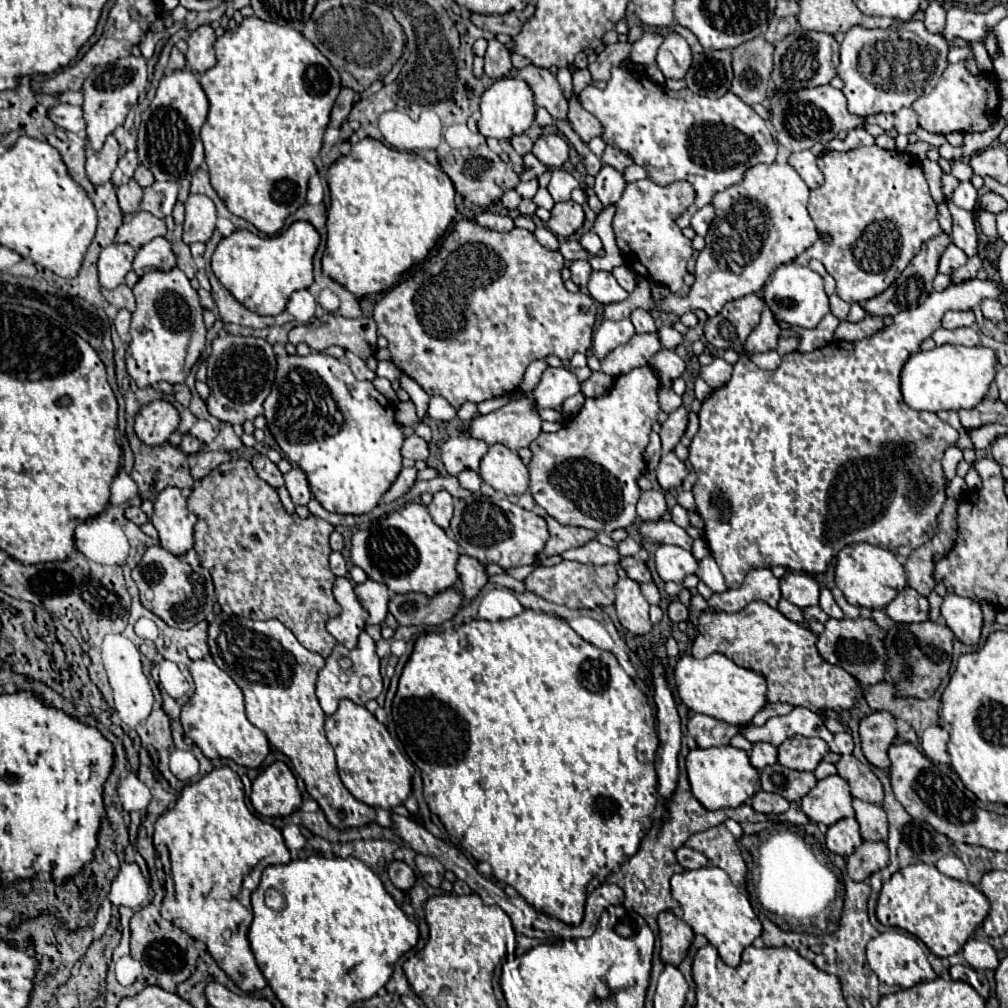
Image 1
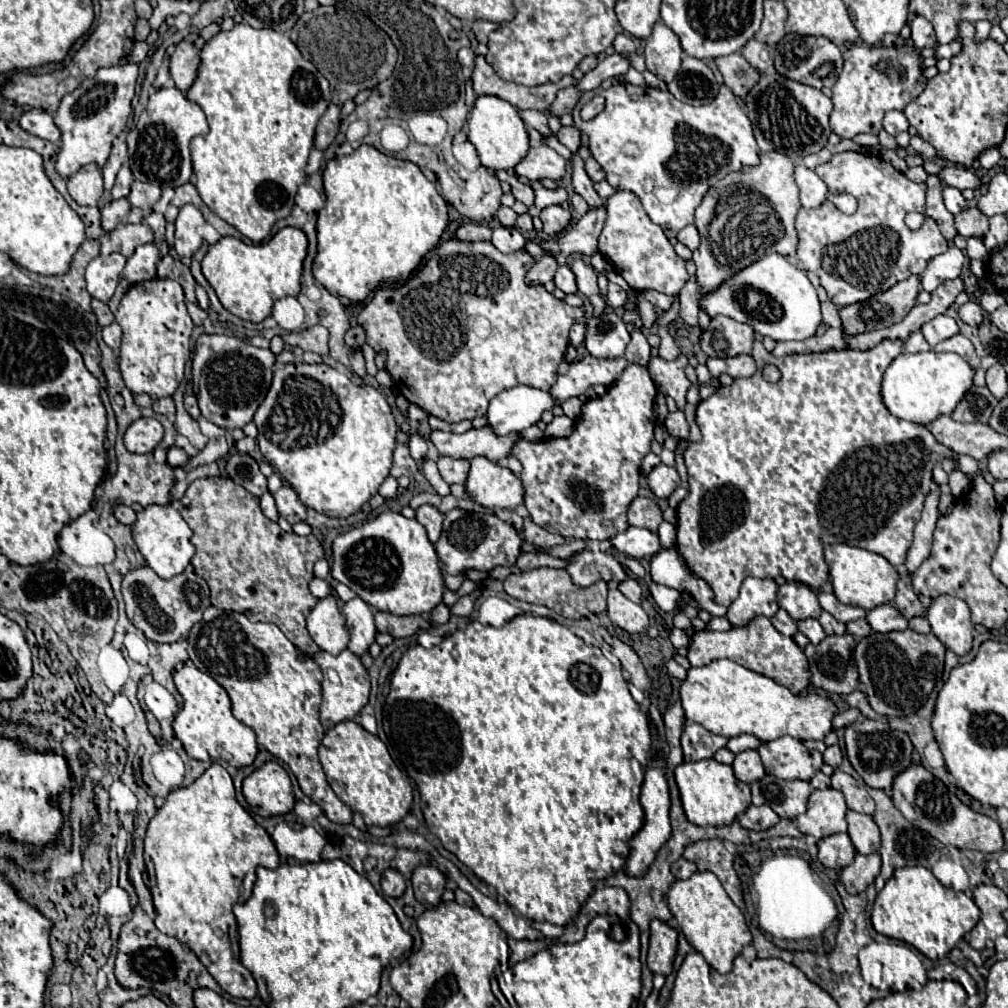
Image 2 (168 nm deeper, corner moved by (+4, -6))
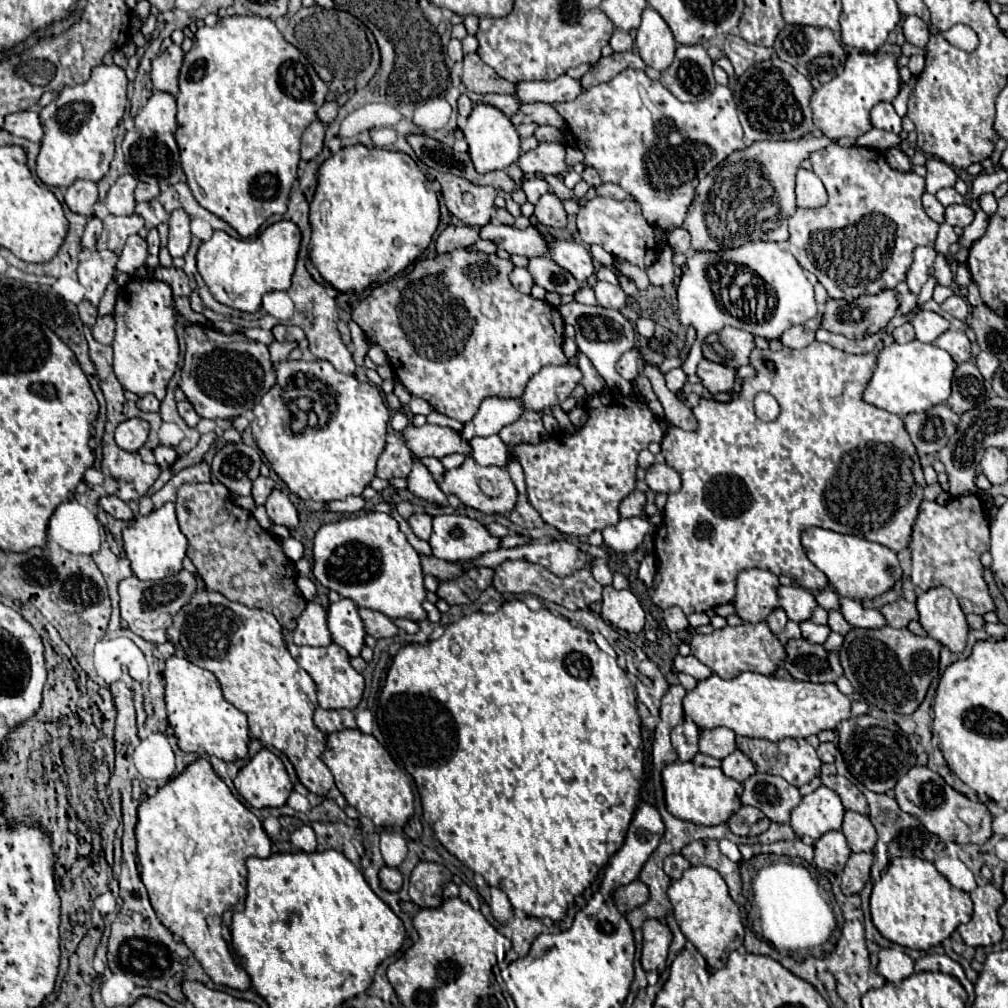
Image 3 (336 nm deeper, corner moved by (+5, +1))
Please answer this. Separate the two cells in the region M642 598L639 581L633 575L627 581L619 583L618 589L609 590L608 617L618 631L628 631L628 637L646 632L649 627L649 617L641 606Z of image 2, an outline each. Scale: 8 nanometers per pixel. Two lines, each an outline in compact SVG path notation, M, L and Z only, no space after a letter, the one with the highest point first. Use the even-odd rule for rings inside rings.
M630 575L627 581L619 583L618 589L625 595L625 597L628 597L630 601L634 601L636 604L641 604L643 598L642 589L639 581L634 579L633 575Z
M619 589L609 590L607 596L607 614L618 631L628 631L628 637L646 632L649 617L641 604L625 597Z

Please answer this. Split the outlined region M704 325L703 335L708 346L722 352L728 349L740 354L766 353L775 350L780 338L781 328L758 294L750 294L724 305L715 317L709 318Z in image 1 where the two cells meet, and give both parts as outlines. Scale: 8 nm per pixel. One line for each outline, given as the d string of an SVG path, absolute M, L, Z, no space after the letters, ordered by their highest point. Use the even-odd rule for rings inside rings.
M750 294L724 305L715 317L704 325L703 335L708 346L722 352L728 349L741 352L746 338L761 321L765 303L758 294Z
M764 308L760 323L746 338L740 354L766 353L775 350L780 338L781 328L768 308Z

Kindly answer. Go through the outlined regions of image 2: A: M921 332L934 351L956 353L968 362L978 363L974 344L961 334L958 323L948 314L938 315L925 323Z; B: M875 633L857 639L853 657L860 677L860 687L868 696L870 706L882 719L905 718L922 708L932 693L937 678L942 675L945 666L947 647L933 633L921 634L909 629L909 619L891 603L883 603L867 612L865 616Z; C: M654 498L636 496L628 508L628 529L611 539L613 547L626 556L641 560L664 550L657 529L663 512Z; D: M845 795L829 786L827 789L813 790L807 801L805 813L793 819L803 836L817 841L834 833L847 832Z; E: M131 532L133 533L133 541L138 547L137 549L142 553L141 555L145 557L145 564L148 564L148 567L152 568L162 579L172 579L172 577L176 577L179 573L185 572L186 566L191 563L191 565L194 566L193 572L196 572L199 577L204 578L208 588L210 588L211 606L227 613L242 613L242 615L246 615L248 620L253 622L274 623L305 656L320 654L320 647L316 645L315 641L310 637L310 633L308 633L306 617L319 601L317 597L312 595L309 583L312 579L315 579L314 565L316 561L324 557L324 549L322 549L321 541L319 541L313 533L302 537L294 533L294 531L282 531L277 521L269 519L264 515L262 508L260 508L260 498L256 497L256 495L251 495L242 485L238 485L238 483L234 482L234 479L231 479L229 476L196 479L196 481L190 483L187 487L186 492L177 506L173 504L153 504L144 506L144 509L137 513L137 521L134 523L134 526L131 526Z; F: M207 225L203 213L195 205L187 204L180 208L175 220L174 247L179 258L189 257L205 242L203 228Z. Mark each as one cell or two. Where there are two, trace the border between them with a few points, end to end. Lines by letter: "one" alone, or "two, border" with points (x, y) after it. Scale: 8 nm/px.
A: two, border (960, 333), (958, 332), (940, 340), (933, 347)
B: two, border (908, 629), (891, 630), (875, 632)
C: two, border (629, 526), (645, 527), (656, 532)
D: one
E: two, border (177, 505), (191, 532), (190, 542), (194, 547), (191, 562)
F: one

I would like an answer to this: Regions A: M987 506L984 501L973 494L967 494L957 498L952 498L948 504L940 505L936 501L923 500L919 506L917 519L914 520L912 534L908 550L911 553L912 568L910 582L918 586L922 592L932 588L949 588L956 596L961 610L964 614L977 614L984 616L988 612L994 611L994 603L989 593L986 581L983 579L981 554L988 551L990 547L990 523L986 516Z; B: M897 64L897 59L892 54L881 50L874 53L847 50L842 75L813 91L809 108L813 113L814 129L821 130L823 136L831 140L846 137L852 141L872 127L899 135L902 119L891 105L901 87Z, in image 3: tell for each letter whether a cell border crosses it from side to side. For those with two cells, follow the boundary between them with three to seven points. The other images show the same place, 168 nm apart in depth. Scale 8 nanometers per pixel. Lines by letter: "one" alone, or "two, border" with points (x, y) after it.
A: one
B: two, border (890, 103), (888, 101), (881, 101), (869, 110), (869, 123), (871, 127)

